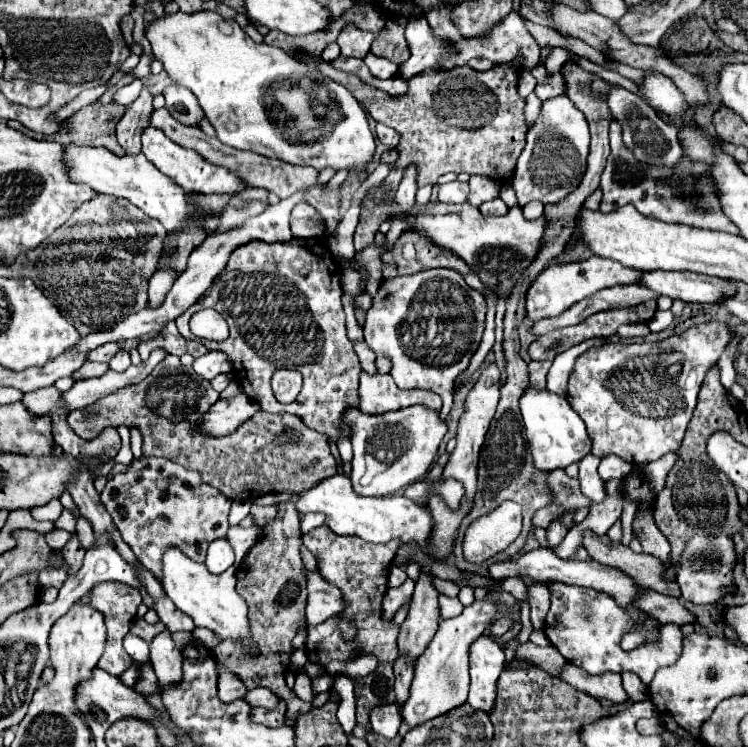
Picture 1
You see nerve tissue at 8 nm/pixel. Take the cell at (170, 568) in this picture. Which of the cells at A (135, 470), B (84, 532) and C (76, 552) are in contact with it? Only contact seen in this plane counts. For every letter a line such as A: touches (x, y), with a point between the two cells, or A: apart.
A: touches (180, 552)
B: apart
C: apart

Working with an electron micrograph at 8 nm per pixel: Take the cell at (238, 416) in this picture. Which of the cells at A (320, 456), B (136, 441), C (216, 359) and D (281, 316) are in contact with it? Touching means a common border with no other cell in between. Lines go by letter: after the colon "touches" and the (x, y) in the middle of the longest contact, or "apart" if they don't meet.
A: touches (225, 434)
B: apart
C: apart
D: touches (252, 397)

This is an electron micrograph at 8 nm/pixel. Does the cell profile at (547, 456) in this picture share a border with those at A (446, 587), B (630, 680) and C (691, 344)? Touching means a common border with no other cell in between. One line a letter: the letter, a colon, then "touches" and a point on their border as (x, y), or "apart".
A: apart
B: apart
C: touches (583, 421)

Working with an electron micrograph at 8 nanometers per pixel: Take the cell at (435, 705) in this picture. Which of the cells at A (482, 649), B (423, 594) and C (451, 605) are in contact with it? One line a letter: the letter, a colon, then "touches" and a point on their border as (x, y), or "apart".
A: touches (479, 637)
B: touches (430, 641)
C: touches (453, 616)

